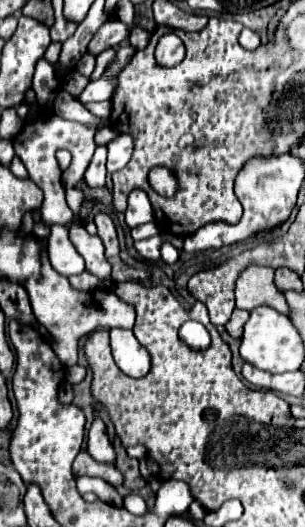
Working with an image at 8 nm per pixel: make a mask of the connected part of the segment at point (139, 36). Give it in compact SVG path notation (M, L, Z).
M134 27L130 33L130 45L134 49L144 49L146 43L150 41L150 31L146 31L144 27Z

